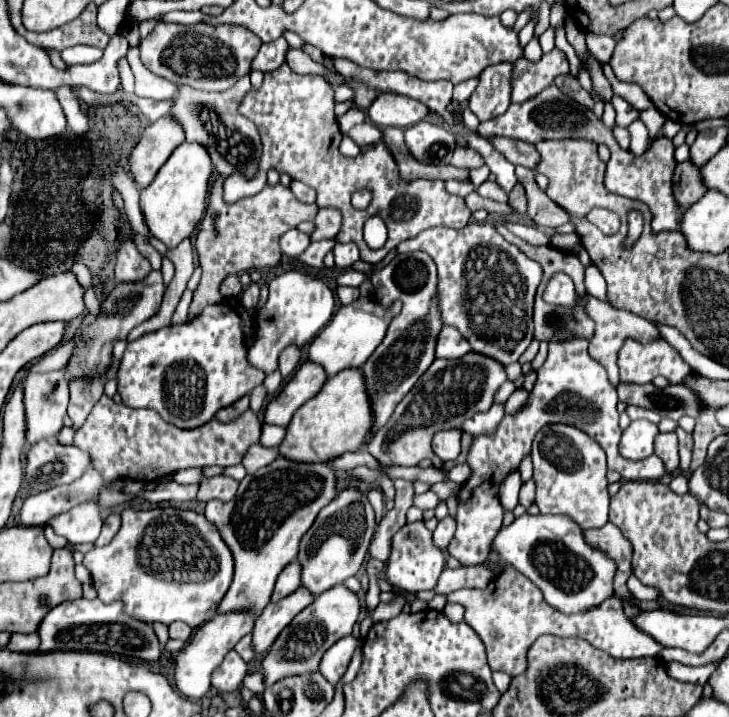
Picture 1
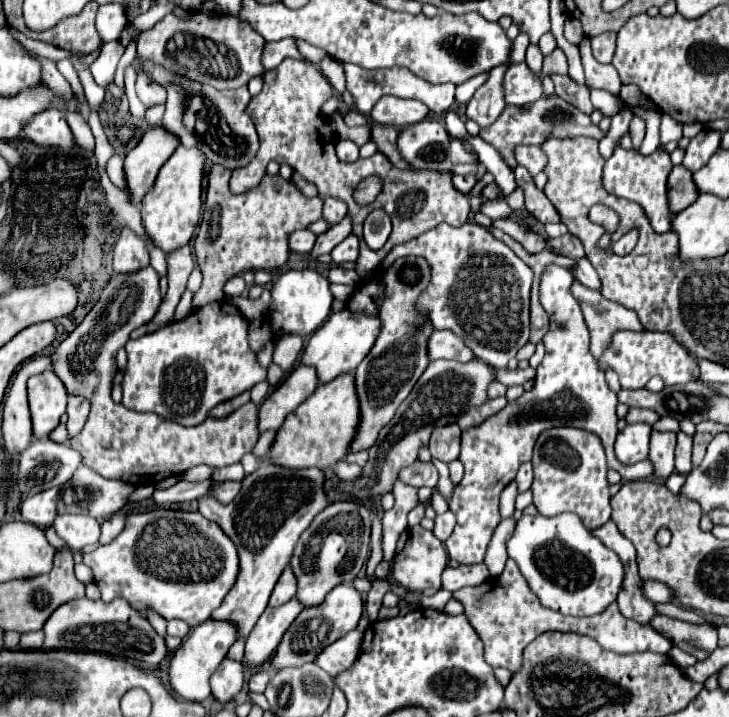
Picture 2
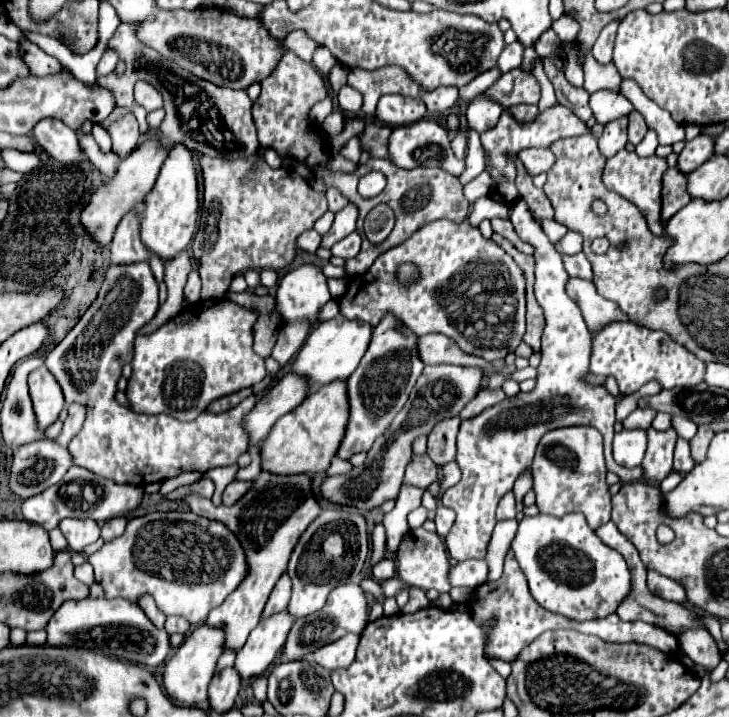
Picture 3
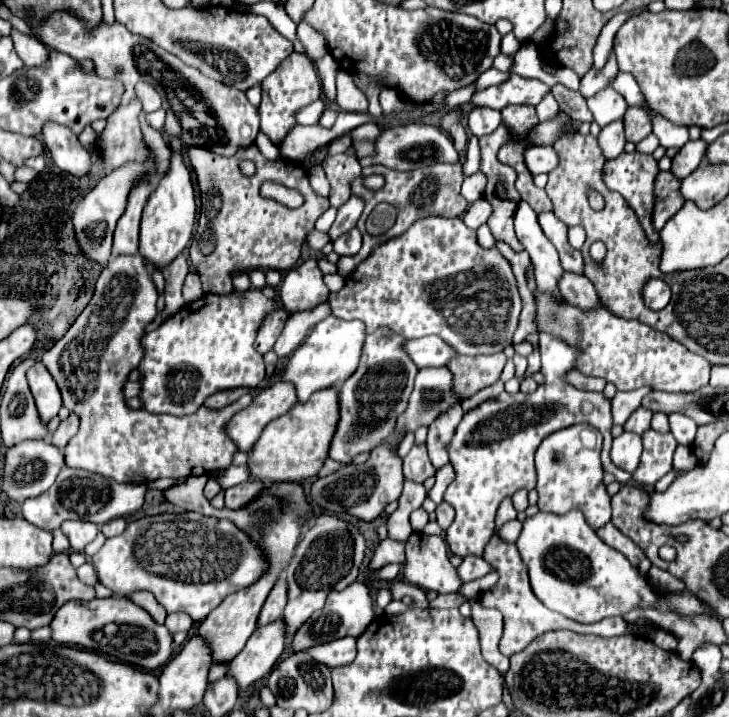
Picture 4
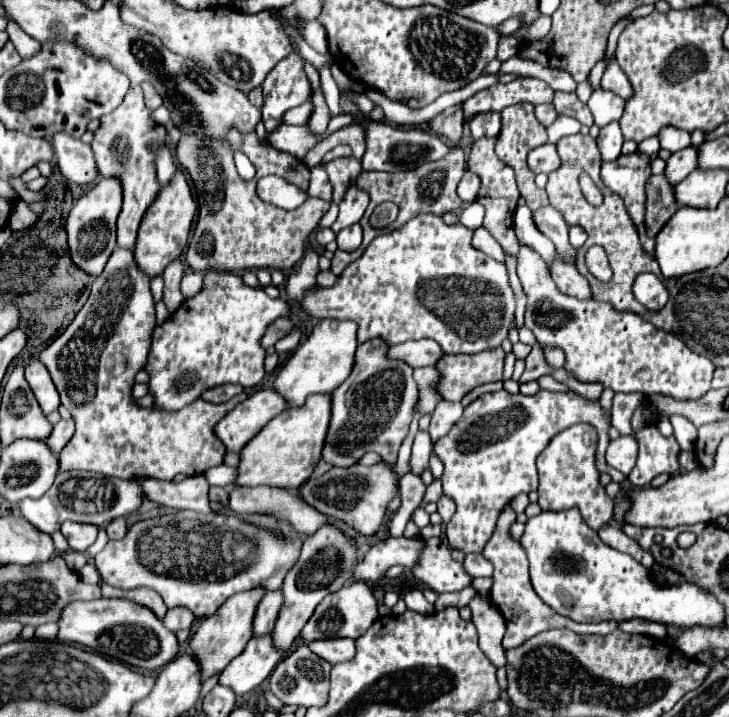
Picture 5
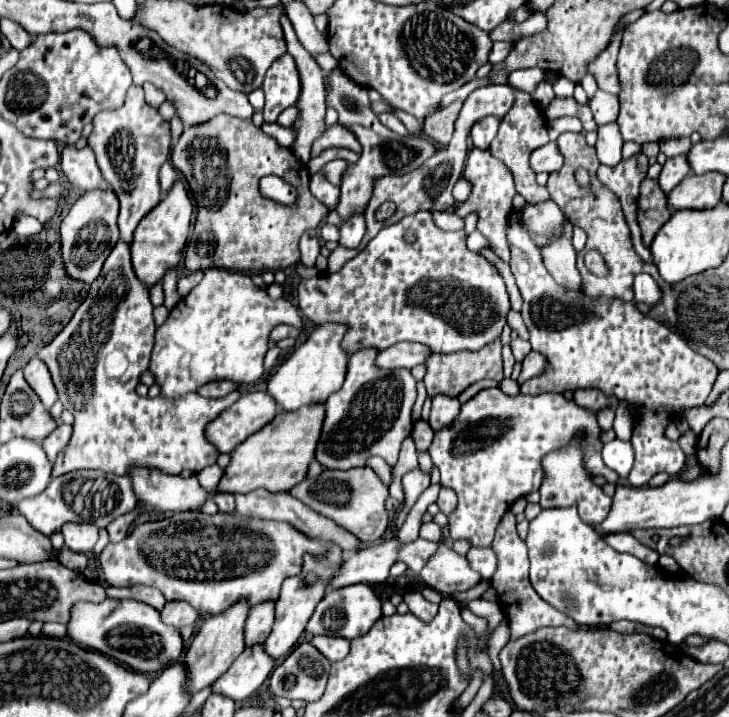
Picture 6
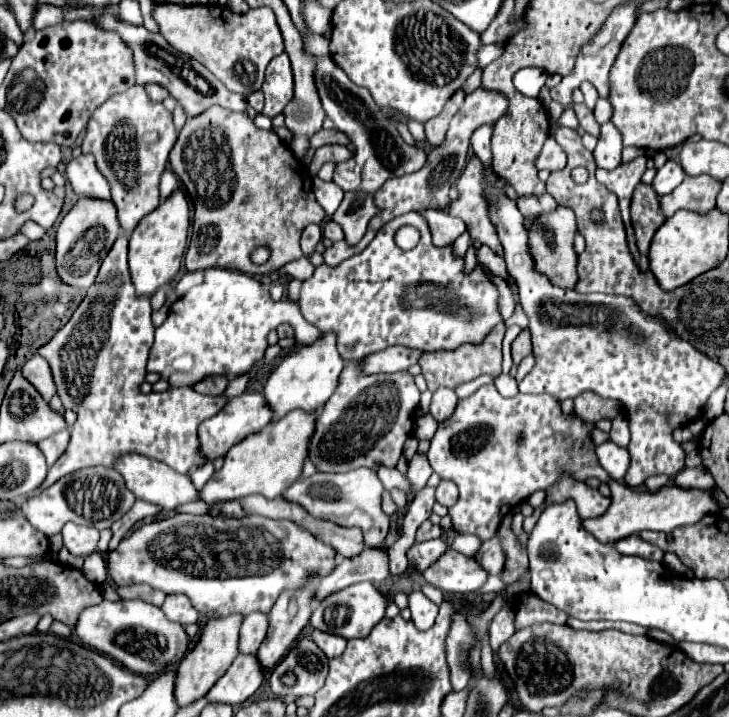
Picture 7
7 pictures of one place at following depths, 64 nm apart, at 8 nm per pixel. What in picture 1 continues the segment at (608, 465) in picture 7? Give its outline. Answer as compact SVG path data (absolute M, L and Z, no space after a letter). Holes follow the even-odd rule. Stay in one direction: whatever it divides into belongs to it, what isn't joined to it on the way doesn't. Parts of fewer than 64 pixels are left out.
M634 420L622 434L620 454L630 460L642 460L654 454L654 440L660 434L658 426L648 420Z

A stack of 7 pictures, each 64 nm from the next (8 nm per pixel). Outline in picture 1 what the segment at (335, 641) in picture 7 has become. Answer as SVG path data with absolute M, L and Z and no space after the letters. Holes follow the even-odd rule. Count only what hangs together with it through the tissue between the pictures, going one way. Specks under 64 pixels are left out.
M344 636L324 654L320 662L320 672L332 686L338 686L340 678L344 676L356 646L358 646L358 640L354 636Z

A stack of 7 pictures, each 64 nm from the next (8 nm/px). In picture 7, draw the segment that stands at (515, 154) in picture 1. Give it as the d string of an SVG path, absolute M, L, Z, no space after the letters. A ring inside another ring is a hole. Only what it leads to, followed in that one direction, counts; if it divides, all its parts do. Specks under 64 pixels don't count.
M548 138L546 144L542 146L538 158L536 158L536 168L538 170L550 170L550 172L554 172L554 170L564 168L564 164L566 164L564 150L558 146L556 140Z

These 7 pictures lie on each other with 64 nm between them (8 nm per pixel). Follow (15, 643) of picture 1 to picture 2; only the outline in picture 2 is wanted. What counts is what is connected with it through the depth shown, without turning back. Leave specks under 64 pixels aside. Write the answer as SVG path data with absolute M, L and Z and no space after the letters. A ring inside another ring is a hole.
M40 630L38 632L28 632L28 634L20 636L18 648L20 650L40 650L42 642L44 642L44 634Z

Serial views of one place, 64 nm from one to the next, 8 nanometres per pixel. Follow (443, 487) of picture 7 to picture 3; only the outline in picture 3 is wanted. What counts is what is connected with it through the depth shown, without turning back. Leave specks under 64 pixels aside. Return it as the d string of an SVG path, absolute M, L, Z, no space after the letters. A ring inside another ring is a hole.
M438 506L434 522L436 522L436 532L438 532L438 536L440 536L440 538L446 538L446 534L450 532L450 528L452 528L452 524L454 524L454 512L452 512L450 508L446 508L446 506Z

